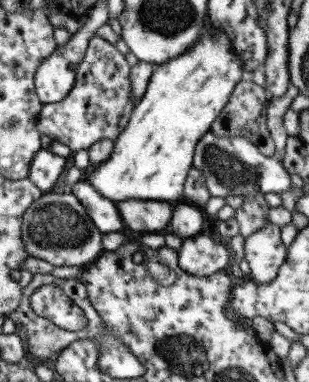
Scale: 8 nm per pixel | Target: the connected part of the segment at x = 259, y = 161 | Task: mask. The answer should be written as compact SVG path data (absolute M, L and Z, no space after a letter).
M212 131L202 135L196 143L192 157L194 165L205 178L205 188L210 197L225 199L228 196L246 196L252 191L281 195L290 188L290 176L274 156L264 156L244 137L218 137Z

